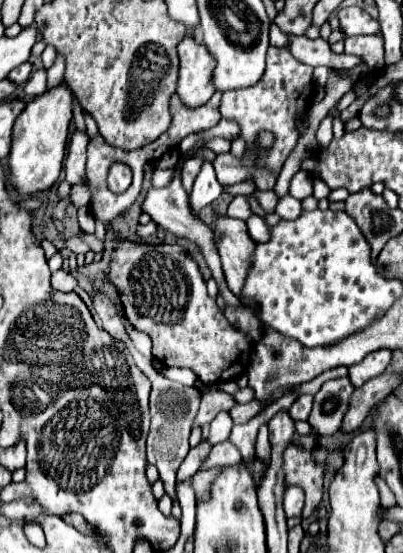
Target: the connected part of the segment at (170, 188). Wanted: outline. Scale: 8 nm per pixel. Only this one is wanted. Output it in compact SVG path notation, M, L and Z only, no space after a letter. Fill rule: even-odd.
M182 163L176 167L170 185L166 185L166 187L162 187L162 189L152 187L152 189L148 191L148 195L146 195L144 203L142 203L142 213L148 213L148 215L152 217L152 221L154 221L158 227L162 227L164 231L170 231L170 233L174 233L174 235L180 235L180 237L186 237L186 239L194 241L194 243L202 249L202 253L204 253L204 257L206 257L206 261L208 261L208 267L212 269L212 277L218 281L222 299L224 299L228 305L240 305L238 297L234 297L234 293L230 293L230 289L228 289L228 285L226 285L226 279L224 279L224 273L222 273L222 265L220 265L220 255L218 255L218 249L214 247L214 241L212 241L212 235L214 235L214 233L212 233L194 213L190 213L190 207L188 207L188 193L186 193L184 187L182 187L180 173L182 173Z

